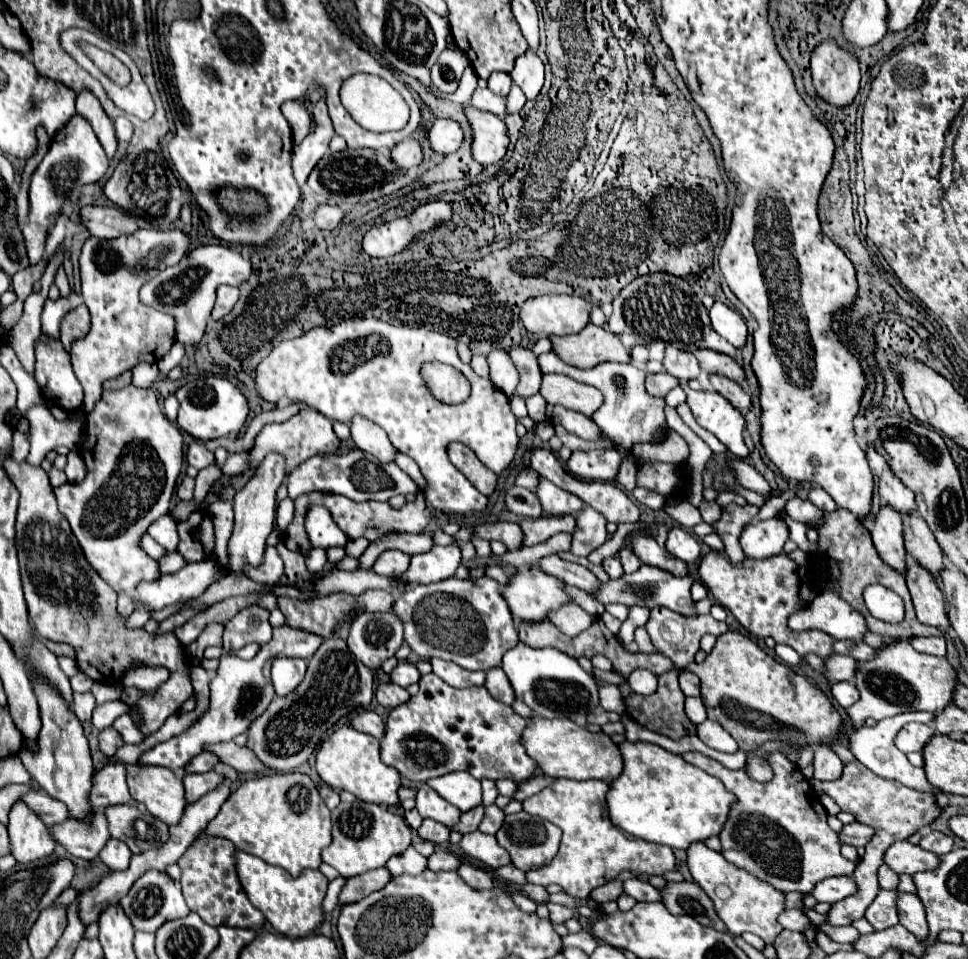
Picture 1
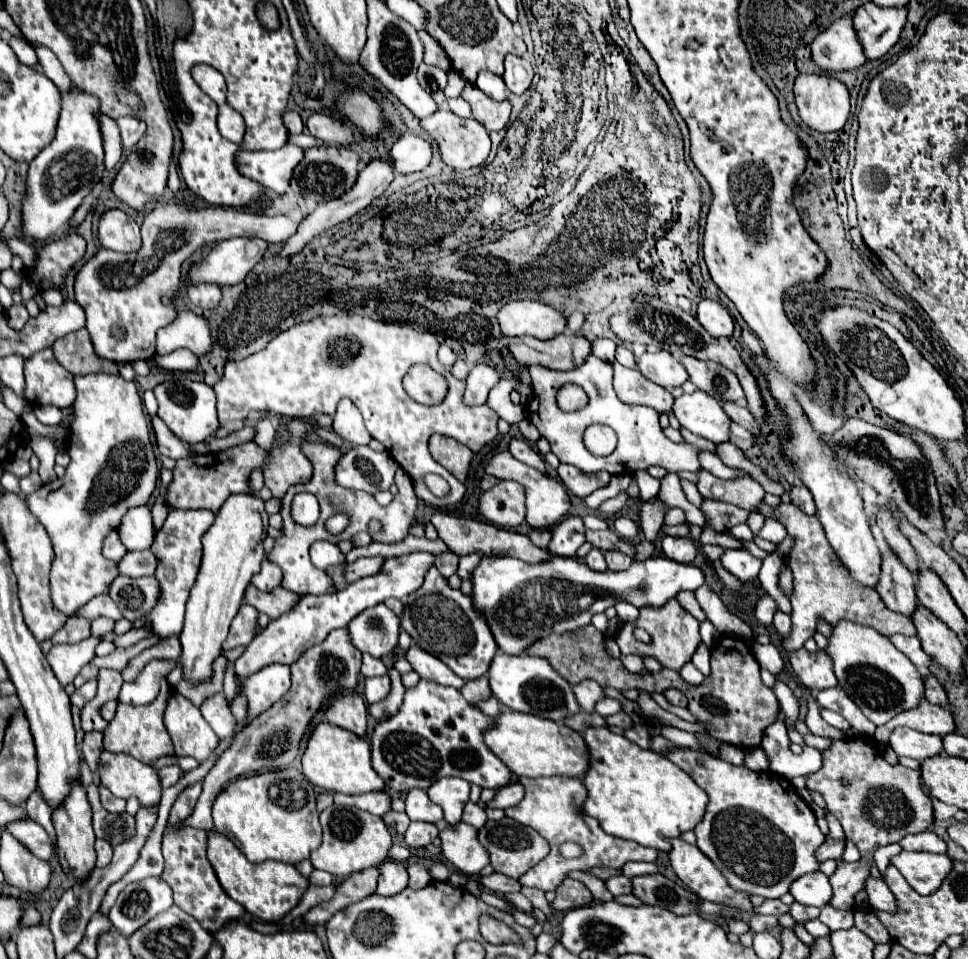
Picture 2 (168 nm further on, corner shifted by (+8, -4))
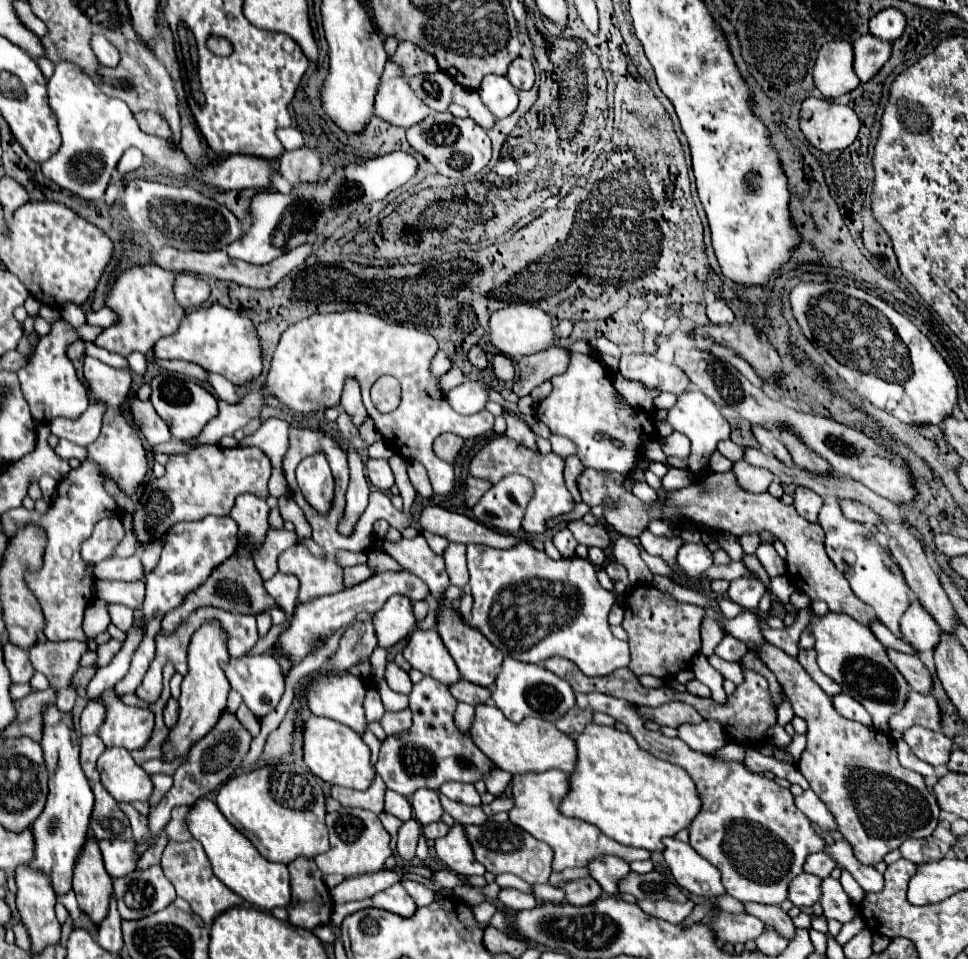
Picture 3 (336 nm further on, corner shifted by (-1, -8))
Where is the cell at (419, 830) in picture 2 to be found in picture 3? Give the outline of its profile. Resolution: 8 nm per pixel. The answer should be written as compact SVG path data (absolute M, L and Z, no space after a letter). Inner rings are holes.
M442 821L422 827L422 833L424 833L426 839L440 839L440 837L444 837L448 831L450 831L450 827L448 827L446 823L442 823Z

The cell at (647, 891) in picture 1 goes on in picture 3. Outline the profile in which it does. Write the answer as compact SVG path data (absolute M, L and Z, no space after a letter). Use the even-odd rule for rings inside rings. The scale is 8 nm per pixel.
M600 857L588 865L588 871L606 895L618 895L618 883L630 873L630 867L618 857Z

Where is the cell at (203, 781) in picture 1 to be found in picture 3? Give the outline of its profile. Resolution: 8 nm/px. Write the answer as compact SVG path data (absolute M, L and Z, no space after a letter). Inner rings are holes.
M186 805L186 807L176 807L172 811L172 819L164 829L168 833L168 839L172 839L172 841L190 841L192 839L192 833L186 825L186 815L190 813L190 809L192 807Z

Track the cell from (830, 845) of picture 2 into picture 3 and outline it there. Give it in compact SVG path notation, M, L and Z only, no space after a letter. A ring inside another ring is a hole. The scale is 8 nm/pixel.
M812 853L804 863L804 871L820 877L828 877L834 867L836 867L836 861L828 853Z

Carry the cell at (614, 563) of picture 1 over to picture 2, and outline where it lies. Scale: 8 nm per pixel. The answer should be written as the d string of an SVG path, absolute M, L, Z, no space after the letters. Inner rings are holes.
M591 549L591 551L587 553L587 557L585 557L585 563L587 563L593 571L605 571L605 569L607 569L605 557L603 557L603 553L601 553L599 549Z

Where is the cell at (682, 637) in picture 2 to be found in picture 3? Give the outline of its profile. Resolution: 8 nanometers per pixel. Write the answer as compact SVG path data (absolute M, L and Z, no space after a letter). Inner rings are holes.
M634 585L624 601L624 631L628 633L630 647L630 671L636 675L656 675L660 679L676 677L678 671L686 669L696 653L702 649L700 639L700 621L704 617L704 609L678 603L670 595L660 593L650 585Z

